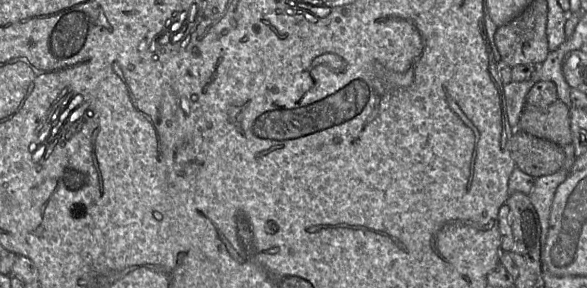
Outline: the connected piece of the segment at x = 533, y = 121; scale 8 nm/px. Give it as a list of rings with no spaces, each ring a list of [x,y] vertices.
[[[561,100],[544,108],[525,106],[518,129],[560,147],[571,144],[569,106]]]

